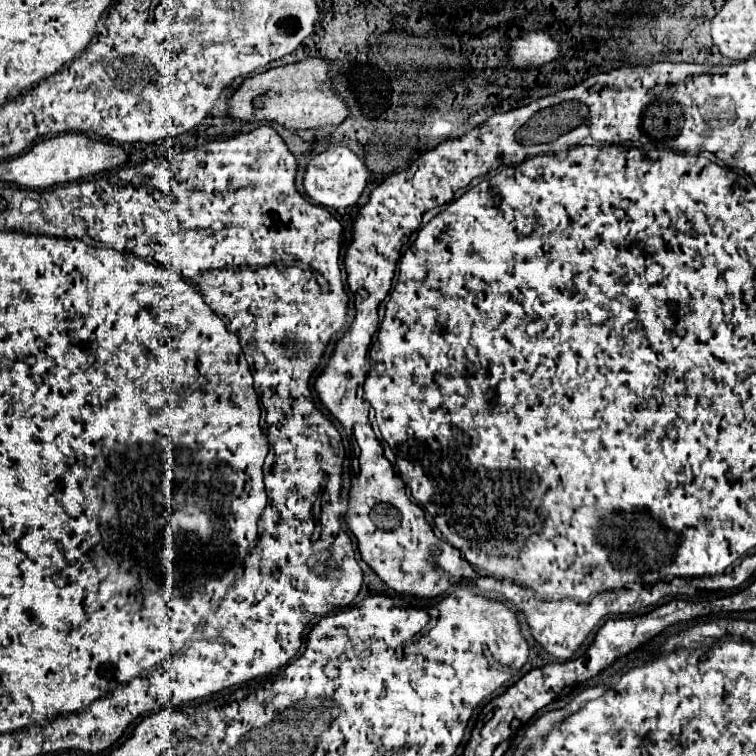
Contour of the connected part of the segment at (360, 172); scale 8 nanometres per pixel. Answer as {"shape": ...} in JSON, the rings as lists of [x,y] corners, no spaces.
{"shape":[[[345,145],[331,147],[309,161],[303,185],[305,185],[307,195],[317,205],[323,205],[327,209],[345,209],[359,201],[359,197],[367,185],[367,167],[349,147],[345,147]]]}

